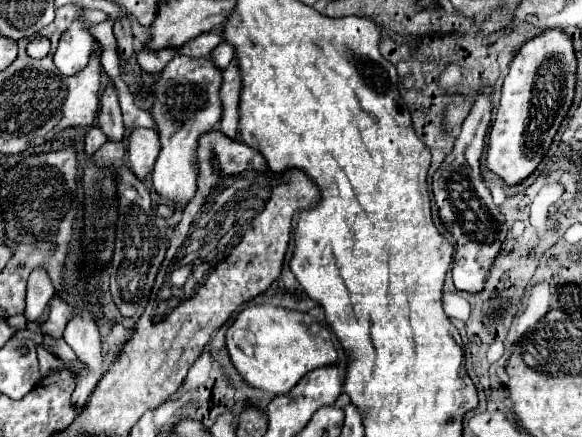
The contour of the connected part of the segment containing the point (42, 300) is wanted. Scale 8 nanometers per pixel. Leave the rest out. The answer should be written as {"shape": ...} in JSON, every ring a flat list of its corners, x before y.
{"shape":[[42,270,32,272,32,276,28,280,26,310,24,310,24,316,28,322,36,322,42,316,52,294,54,294,54,286,50,284,50,278,46,276,46,272,42,272]]}

